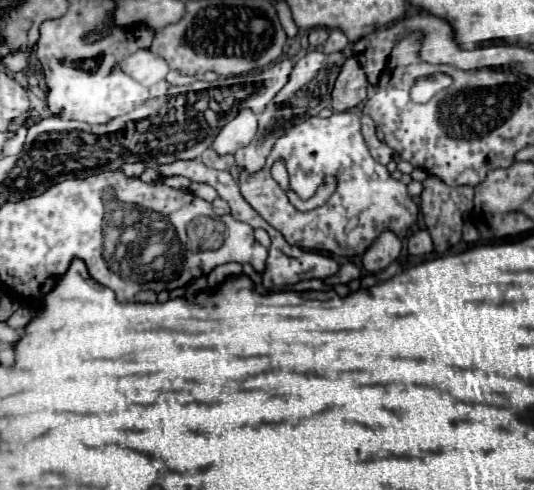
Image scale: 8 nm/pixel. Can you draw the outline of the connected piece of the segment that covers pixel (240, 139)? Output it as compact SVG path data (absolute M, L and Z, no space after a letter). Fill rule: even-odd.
M240 109L240 113L228 125L224 125L218 137L214 139L212 143L214 151L218 155L236 153L240 147L252 141L252 137L256 135L256 127L258 127L256 115L250 109Z

